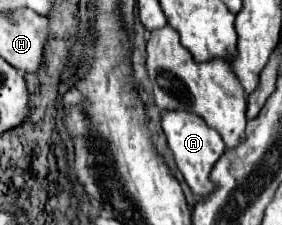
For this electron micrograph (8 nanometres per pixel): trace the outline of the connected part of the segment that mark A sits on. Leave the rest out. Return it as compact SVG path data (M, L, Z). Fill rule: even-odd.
M162 112L162 130L164 130L168 146L174 154L176 166L182 172L188 186L192 188L192 192L202 198L208 196L216 188L210 180L210 172L212 172L216 160L226 150L222 136L216 130L212 130L202 118L198 118L196 114L190 114L190 112Z

